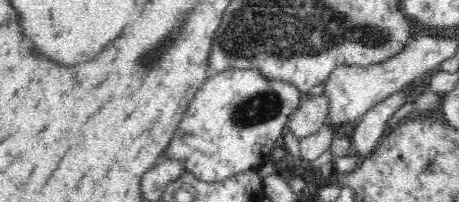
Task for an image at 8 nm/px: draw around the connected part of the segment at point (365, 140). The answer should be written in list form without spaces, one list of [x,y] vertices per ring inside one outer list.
[[[394,93],[391,97],[372,106],[357,120],[351,142],[359,153],[363,155],[371,153],[380,142],[385,122],[401,105],[408,102],[403,97]]]

